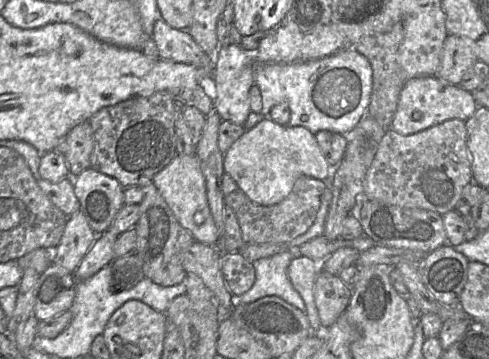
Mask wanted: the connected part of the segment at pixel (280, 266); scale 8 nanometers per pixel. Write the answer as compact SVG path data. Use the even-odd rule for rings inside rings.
M286 250L271 257L254 261L253 263L256 271L255 283L246 293L240 296L235 296L235 304L252 303L266 296L278 296L302 312L307 313L305 302L303 301L301 295L293 287L287 273L291 261L297 255L300 255L297 253L297 250Z

